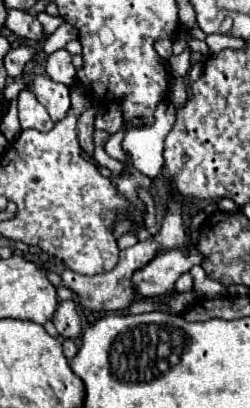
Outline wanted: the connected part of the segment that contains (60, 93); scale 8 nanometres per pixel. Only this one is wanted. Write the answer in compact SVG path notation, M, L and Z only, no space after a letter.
M38 75L32 81L32 91L38 97L38 101L48 109L50 119L54 123L62 121L70 111L70 89L64 83L56 83Z

